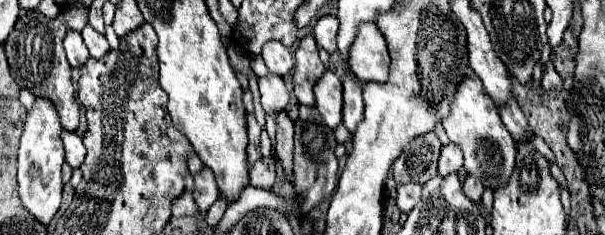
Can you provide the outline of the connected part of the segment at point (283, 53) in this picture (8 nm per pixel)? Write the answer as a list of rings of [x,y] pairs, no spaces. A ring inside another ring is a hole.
[[[267,41],[263,45],[263,53],[261,55],[263,55],[263,61],[283,61],[283,69],[287,65],[287,73],[293,69],[293,55],[283,43]]]

